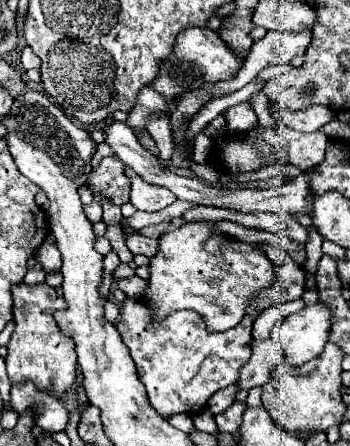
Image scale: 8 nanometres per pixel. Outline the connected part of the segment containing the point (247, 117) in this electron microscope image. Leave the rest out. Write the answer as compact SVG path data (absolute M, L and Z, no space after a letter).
M248 101L226 111L226 123L232 131L240 131L240 133L250 131L256 125L256 121L258 121L258 117Z

